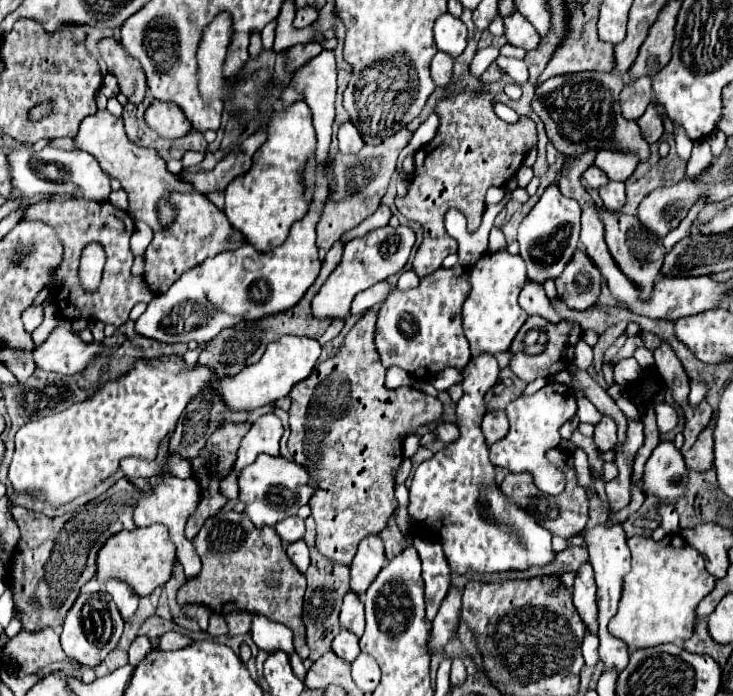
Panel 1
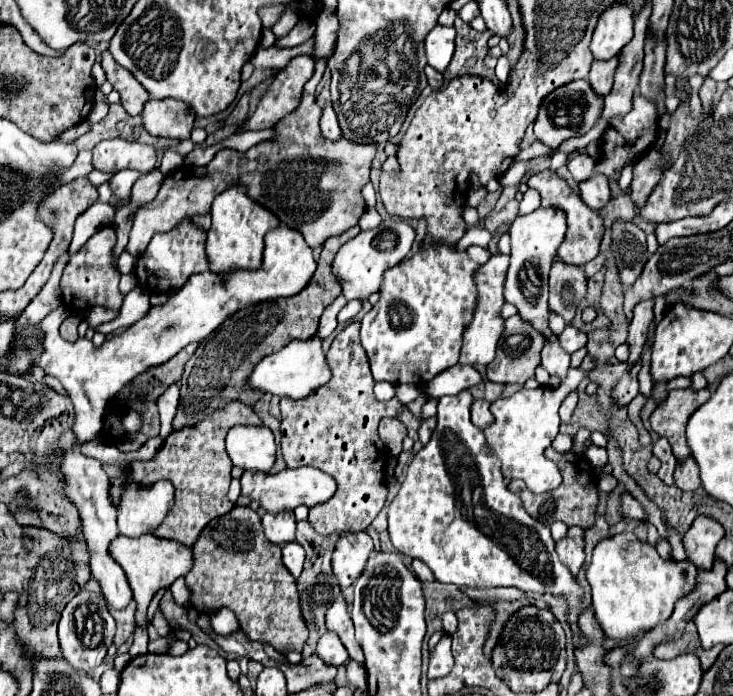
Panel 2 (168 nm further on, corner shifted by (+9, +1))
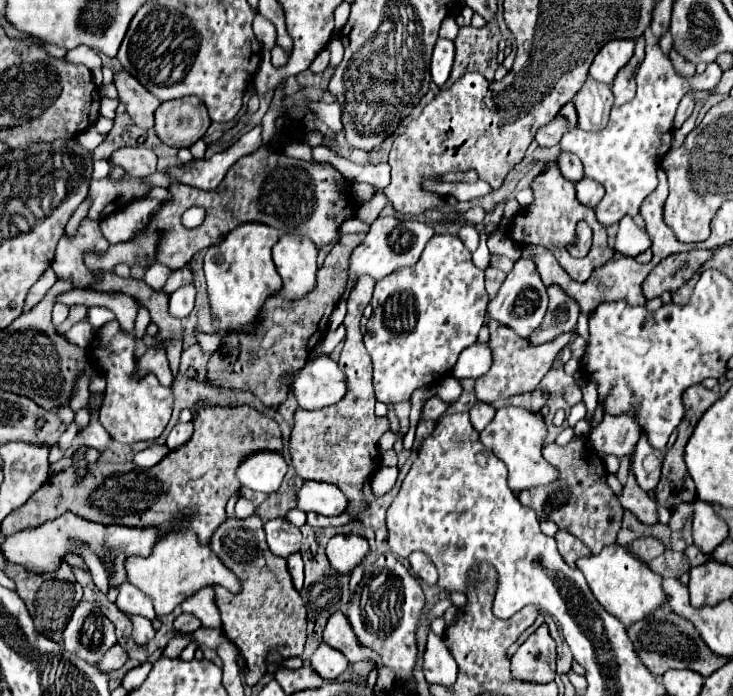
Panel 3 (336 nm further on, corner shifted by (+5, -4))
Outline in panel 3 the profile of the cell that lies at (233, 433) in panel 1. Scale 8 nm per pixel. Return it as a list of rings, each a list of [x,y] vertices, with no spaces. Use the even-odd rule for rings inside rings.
[[[250,406],[204,408],[194,420],[192,438],[180,448],[168,452],[156,466],[138,468],[132,462],[96,462],[82,480],[76,480],[74,468],[70,466],[66,472],[48,478],[48,482],[32,494],[26,504],[12,510],[2,522],[2,534],[12,536],[20,530],[40,526],[68,510],[92,522],[140,528],[168,526],[180,510],[196,510],[192,518],[180,520],[178,528],[196,530],[200,544],[208,544],[214,530],[226,520],[228,498],[240,488],[236,478],[238,462],[258,450],[282,450],[280,428],[272,418],[258,414]]]

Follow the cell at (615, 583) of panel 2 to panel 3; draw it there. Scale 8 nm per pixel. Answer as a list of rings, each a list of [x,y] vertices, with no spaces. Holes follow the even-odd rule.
[[[620,544],[606,546],[600,554],[580,558],[576,564],[602,608],[616,616],[626,628],[634,622],[644,620],[648,614],[654,614],[656,608],[668,604],[668,594],[664,594],[662,588],[664,578]]]

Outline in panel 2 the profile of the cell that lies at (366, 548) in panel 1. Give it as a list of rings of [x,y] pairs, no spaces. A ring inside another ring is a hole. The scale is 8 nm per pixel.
[[[366,531],[340,535],[340,539],[336,541],[336,547],[334,547],[334,553],[332,553],[332,569],[334,569],[342,589],[352,585],[352,581],[356,577],[360,577],[372,549],[374,549],[374,545]]]

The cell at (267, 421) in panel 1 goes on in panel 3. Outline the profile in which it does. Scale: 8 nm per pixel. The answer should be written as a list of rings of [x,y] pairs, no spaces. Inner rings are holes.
[[[264,450],[264,454],[250,454],[248,458],[244,458],[244,462],[240,462],[240,466],[236,468],[236,476],[242,486],[268,494],[280,488],[286,470],[288,466],[282,454]]]

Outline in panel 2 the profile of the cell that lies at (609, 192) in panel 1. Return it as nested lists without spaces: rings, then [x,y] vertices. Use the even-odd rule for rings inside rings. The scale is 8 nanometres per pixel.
[[[592,175],[590,179],[578,183],[580,189],[580,199],[590,207],[590,209],[602,209],[610,201],[610,185],[606,177]]]

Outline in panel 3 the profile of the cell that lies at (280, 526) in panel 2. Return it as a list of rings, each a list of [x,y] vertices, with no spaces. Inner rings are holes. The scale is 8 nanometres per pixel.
[[[286,518],[268,520],[264,524],[264,530],[266,530],[266,538],[268,538],[268,546],[270,546],[272,554],[288,558],[290,554],[300,550],[302,534],[300,534],[298,526],[294,526]]]

